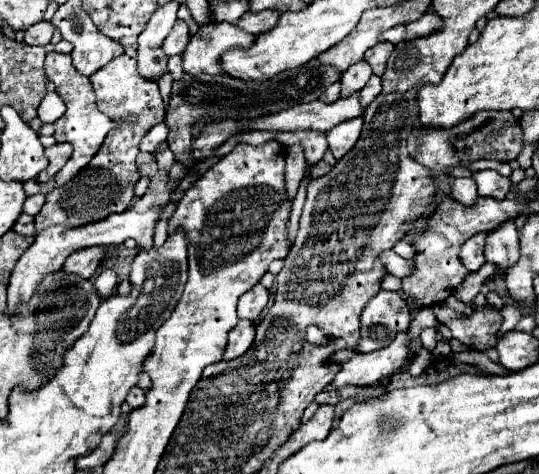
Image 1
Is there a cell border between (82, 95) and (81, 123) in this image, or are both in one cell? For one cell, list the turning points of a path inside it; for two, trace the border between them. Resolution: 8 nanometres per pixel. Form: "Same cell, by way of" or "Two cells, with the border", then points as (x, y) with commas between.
Same cell, by way of (80, 122)

